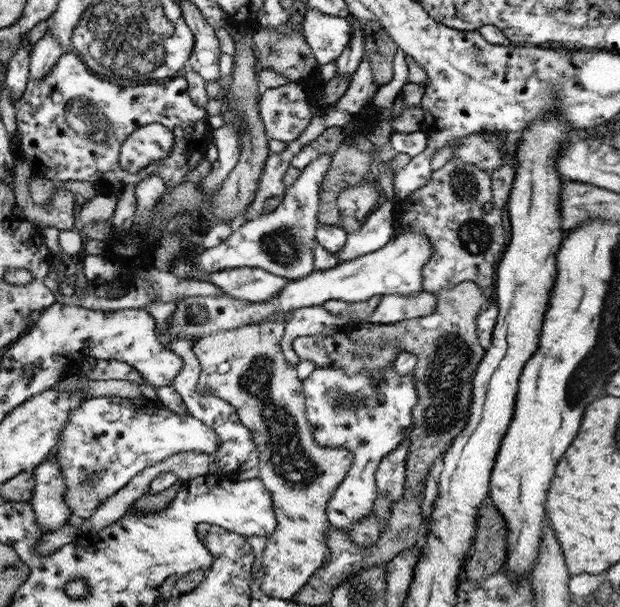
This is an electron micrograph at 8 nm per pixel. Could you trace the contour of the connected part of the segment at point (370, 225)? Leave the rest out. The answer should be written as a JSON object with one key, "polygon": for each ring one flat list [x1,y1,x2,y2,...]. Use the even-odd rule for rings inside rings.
{"polygon":[[391,201,379,204,357,231,348,234,343,249,332,253,333,257,343,263,381,249,396,234,394,206]]}

